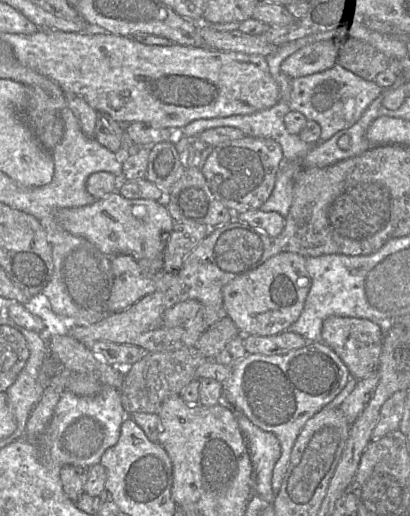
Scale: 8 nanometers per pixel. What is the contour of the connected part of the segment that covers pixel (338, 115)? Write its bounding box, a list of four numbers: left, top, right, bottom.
[289,65,384,141]

